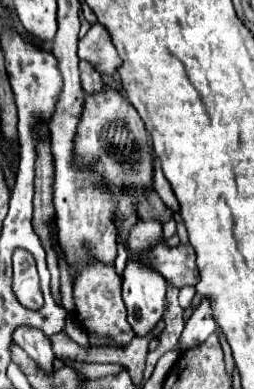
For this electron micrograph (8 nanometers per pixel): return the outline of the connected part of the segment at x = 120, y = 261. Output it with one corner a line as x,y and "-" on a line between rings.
117,242
117,253
118,254
115,259
115,263
114,263
115,269
118,273
118,275
121,275
121,278
123,278
123,270
125,268
129,254
120,242

